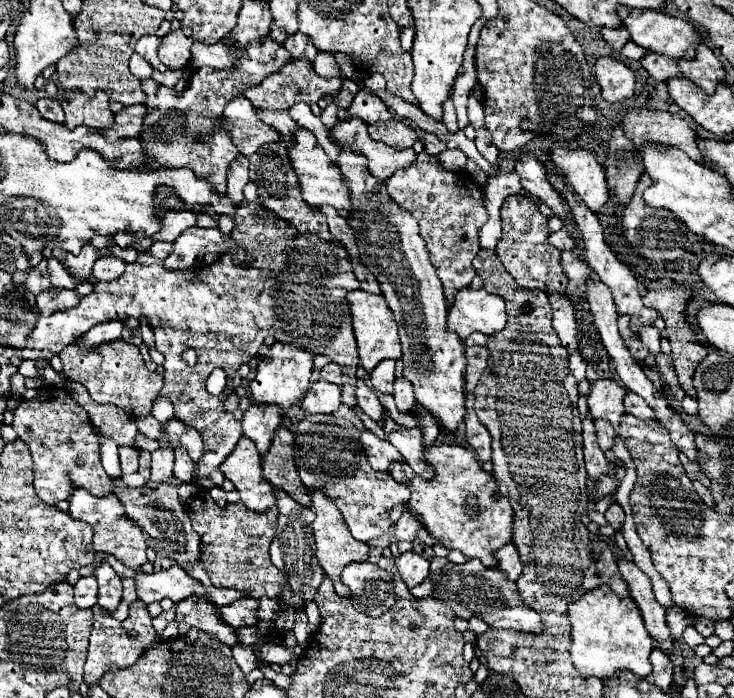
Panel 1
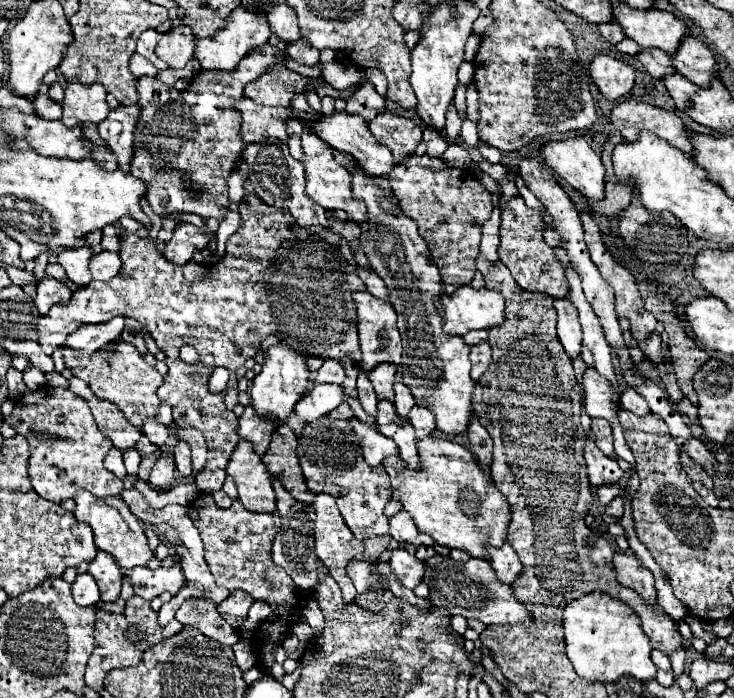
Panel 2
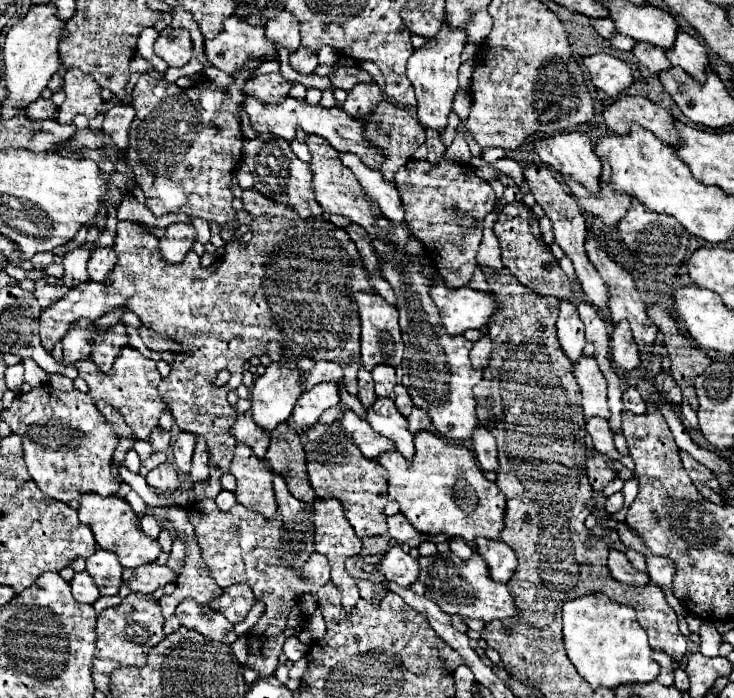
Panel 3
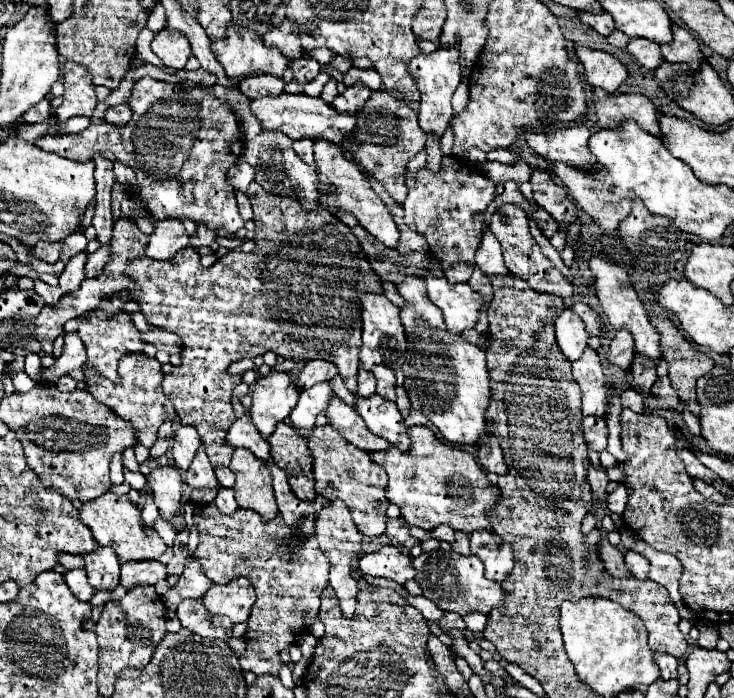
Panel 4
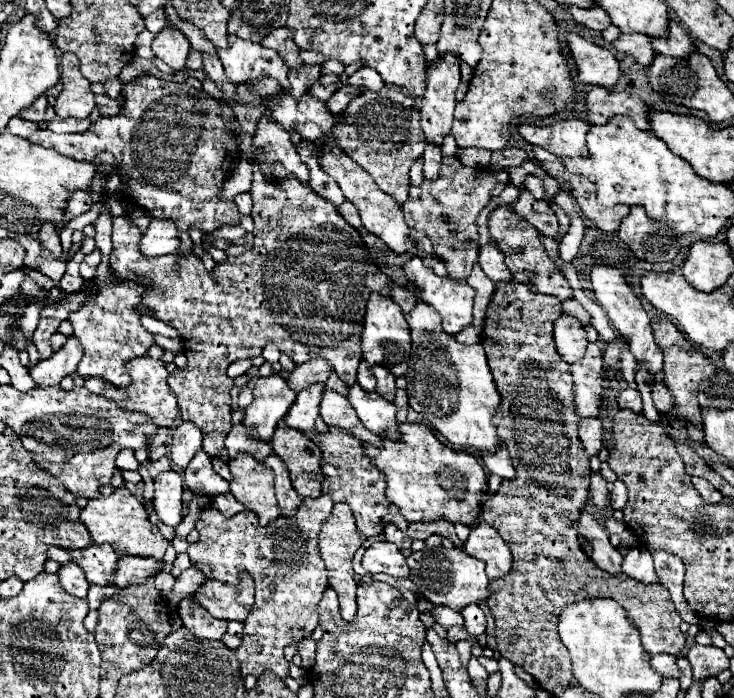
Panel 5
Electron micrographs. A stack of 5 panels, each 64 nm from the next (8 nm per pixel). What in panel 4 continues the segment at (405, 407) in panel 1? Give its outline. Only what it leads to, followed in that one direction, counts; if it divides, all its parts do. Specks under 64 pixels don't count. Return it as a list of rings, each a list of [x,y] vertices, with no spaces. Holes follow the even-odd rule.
[[[396,388],[396,406],[398,406],[398,410],[400,410],[400,414],[406,418],[408,416],[408,412],[410,412],[410,400],[408,400],[408,396],[406,396],[406,390],[404,388]]]

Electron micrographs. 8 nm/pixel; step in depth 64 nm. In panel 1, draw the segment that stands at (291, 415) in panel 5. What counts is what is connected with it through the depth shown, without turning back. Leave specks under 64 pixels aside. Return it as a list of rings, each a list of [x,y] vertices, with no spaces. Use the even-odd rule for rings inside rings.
[[[326,380],[314,382],[300,404],[304,414],[332,414],[338,406],[340,406],[340,388]]]

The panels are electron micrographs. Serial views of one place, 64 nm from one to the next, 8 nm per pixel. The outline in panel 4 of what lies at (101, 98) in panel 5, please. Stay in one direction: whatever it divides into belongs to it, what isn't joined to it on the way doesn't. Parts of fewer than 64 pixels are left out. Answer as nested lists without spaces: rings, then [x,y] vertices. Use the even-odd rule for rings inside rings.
[[[128,104],[110,106],[104,114],[104,120],[110,124],[126,124],[130,120],[130,106]]]

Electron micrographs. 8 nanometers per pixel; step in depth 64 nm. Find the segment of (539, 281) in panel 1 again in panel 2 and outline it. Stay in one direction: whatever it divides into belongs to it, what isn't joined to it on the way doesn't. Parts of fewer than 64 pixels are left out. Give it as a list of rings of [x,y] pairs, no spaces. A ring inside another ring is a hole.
[[[520,196],[502,204],[502,226],[500,226],[500,246],[498,246],[500,260],[504,266],[508,266],[520,288],[530,292],[542,292],[554,298],[566,298],[570,286],[564,276],[564,268],[554,256],[554,250],[544,242],[542,232],[544,232],[544,220],[540,212],[528,208]]]

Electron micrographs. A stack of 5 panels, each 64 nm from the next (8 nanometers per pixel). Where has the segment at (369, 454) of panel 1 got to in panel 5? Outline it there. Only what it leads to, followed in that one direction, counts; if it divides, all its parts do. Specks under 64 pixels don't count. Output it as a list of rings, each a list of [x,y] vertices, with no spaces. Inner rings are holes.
[[[328,386],[324,388],[324,396],[322,396],[322,404],[320,404],[320,418],[334,428],[342,428],[348,434],[356,436],[358,440],[380,448],[382,446],[382,438],[376,436],[374,432],[370,432],[368,428],[364,428],[364,424],[360,424],[354,408],[348,404],[348,398],[330,390]]]

